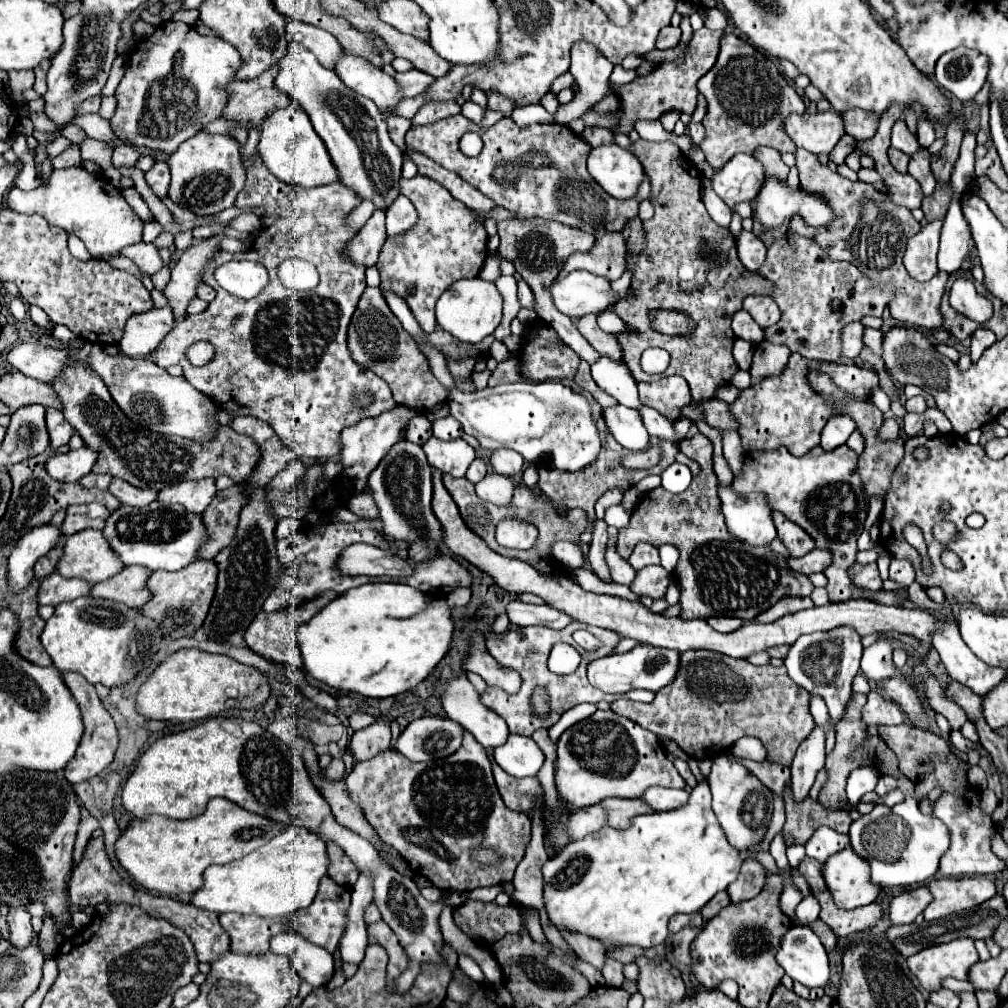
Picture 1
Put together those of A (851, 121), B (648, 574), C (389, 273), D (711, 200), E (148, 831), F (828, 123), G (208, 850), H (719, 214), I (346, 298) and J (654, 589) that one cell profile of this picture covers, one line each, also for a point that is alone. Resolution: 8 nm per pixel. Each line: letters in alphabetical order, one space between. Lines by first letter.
A
B J
C
D H
E G
F
I

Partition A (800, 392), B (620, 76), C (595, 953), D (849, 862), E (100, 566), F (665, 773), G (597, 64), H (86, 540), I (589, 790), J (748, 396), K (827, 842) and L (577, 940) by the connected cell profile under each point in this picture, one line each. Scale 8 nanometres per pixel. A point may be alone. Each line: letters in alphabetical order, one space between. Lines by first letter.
A J
B
C L
D
E H
F I
G
K

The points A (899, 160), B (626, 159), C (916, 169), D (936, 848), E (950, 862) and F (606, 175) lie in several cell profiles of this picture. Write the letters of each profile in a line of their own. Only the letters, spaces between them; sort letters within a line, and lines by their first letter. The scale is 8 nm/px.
A
B F
C
D
E

